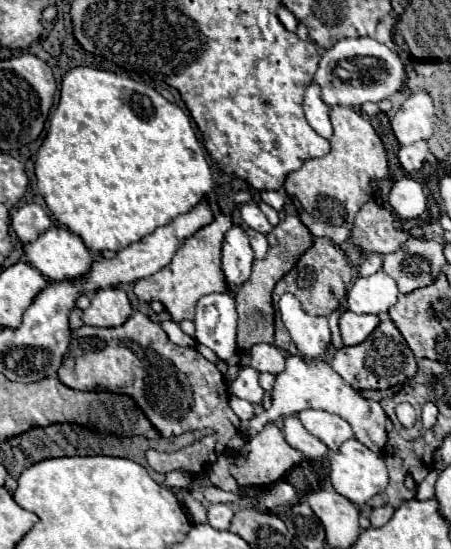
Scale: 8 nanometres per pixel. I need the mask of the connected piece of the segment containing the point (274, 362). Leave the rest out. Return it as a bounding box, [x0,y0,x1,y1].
[225,344,285,382]

